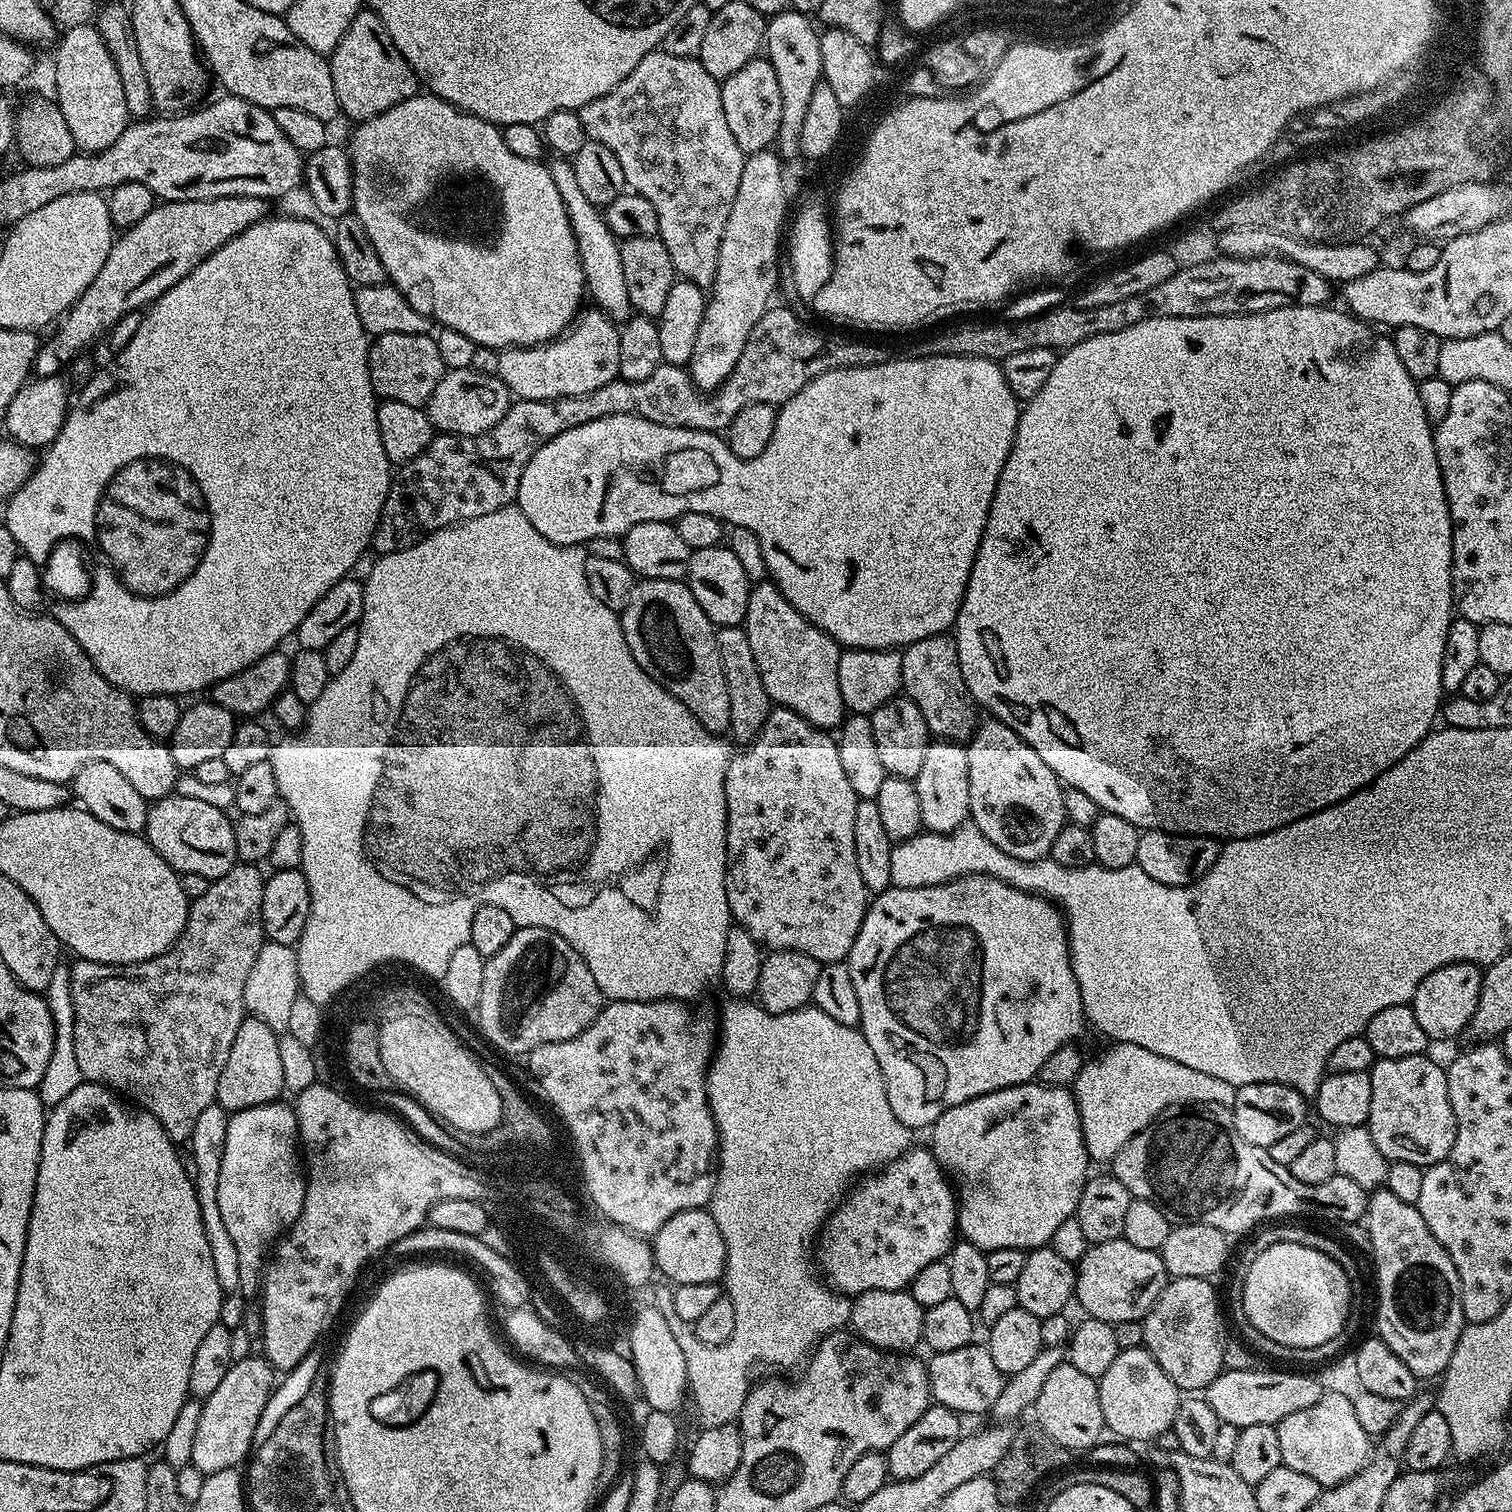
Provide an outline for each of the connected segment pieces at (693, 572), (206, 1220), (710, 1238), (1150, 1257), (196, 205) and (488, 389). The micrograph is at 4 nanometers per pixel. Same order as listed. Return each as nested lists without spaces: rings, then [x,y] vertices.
[[[723,543],[693,548],[686,583],[690,594],[694,594],[694,602],[702,606],[702,614],[706,614],[706,618],[710,618],[710,622],[717,629],[739,628],[743,625],[753,581],[746,578],[746,569],[738,563],[734,550],[730,550]]]
[[[217,1103],[202,1110],[190,1153],[198,1164],[194,1183],[198,1194],[198,1206],[202,1214],[202,1226],[206,1230],[206,1242],[210,1242],[210,1255],[214,1257],[214,1270],[218,1273],[218,1286],[224,1293],[232,1294],[240,1286],[238,1250],[234,1250],[234,1241],[231,1240],[230,1234],[226,1234],[226,1226],[222,1226],[222,1214],[218,1210],[218,1174],[222,1174],[222,1150],[226,1146],[228,1118],[229,1113]]]
[[[704,1208],[682,1210],[655,1232],[650,1240],[655,1267],[673,1285],[690,1282],[720,1282],[726,1266],[726,1242],[711,1211]]]
[[[1119,1239],[1093,1244],[1078,1261],[1075,1303],[1084,1307],[1085,1317],[1115,1326],[1118,1322],[1143,1321],[1170,1277],[1159,1251],[1151,1252]]]
[[[245,196],[210,198],[209,200],[170,200],[157,203],[132,228],[115,237],[102,270],[72,307],[55,325],[56,333],[41,343],[36,351],[36,376],[54,376],[63,364],[75,358],[76,352],[88,348],[96,339],[107,337],[110,329],[126,314],[147,309],[167,288],[190,274],[214,250],[226,246],[230,238],[269,215],[269,201]]]
[[[472,368],[445,371],[444,377],[434,386],[430,394],[426,411],[428,421],[440,434],[454,436],[477,436],[490,430],[502,420],[510,403],[508,387],[500,377],[475,372]]]

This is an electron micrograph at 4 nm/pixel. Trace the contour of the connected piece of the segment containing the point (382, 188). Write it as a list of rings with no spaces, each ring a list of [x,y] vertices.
[[[431,94],[414,95],[406,102],[398,102],[398,106],[390,106],[390,110],[386,110],[382,114],[372,116],[369,120],[359,121],[353,128],[356,129],[352,132],[352,144],[350,143],[350,155],[352,158],[352,212],[358,218],[358,222],[362,222],[364,233],[370,238],[374,250],[378,250],[378,258],[382,258],[382,266],[386,266],[388,280],[400,289],[400,293],[404,295],[406,302],[410,302],[410,306],[414,306],[414,310],[418,310],[418,314],[431,318],[440,328],[458,330],[458,334],[466,334],[466,338],[473,340],[479,347],[497,350],[529,348],[535,344],[545,344],[547,340],[557,339],[568,331],[570,325],[577,319],[578,313],[581,311],[580,303],[586,300],[586,289],[584,286],[584,275],[582,274],[582,262],[580,261],[578,246],[574,238],[574,230],[570,226],[570,218],[566,214],[566,206],[562,202],[562,194],[558,194],[558,186],[554,186],[554,178],[550,178],[548,173],[549,165],[547,163],[531,160],[530,158],[518,158],[518,154],[511,153],[506,147],[503,131],[497,125],[491,124],[488,120],[483,120],[477,116],[472,116],[469,112],[462,112],[450,102],[446,102],[442,98]]]

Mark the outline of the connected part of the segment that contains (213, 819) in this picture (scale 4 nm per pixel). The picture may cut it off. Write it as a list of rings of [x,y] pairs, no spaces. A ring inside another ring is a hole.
[[[173,794],[155,801],[148,809],[143,835],[160,857],[185,877],[205,876],[205,881],[211,882],[238,863],[233,821],[228,821],[227,814],[218,805],[200,796]]]

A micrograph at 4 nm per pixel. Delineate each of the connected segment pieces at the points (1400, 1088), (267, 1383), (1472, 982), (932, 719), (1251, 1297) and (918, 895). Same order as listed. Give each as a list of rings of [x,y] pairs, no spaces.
[[[1427,1055],[1393,1060],[1377,1059],[1368,1072],[1372,1093],[1366,1125],[1374,1146],[1391,1162],[1414,1162],[1427,1169],[1450,1154],[1456,1119],[1446,1090],[1446,1071]]]
[[[253,1354],[232,1361],[230,1370],[226,1370],[226,1378],[222,1378],[214,1394],[202,1401],[202,1419],[198,1422],[198,1430],[194,1430],[191,1463],[195,1468],[207,1474],[243,1465],[249,1459],[257,1439],[256,1427],[272,1396],[272,1376],[274,1369],[263,1355]]]
[[[1458,962],[1442,966],[1434,970],[1434,974],[1426,974],[1426,978],[1418,982],[1418,990],[1414,990],[1410,1006],[1414,1010],[1414,1018],[1418,1018],[1422,1030],[1426,1030],[1429,1041],[1448,1040],[1471,1025],[1474,1010],[1478,1010],[1478,998],[1483,981],[1481,965]]]
[[[948,634],[922,638],[903,649],[900,657],[903,695],[912,700],[918,706],[918,710],[922,710],[922,718],[926,718],[929,733],[933,737],[953,742],[971,740],[978,727],[978,705],[962,678],[955,639]]]
[[[1282,1242],[1258,1254],[1244,1282],[1244,1310],[1250,1323],[1281,1349],[1313,1348],[1330,1342],[1350,1320],[1350,1276],[1336,1261],[1308,1246]]]
[[[959,876],[957,880],[929,882],[921,888],[887,888],[869,903],[862,930],[858,930],[858,938],[854,938],[846,963],[854,990],[858,993],[858,1027],[866,1042],[870,1042],[874,1058],[878,1058],[886,1098],[890,1098],[894,1118],[910,1130],[927,1129],[943,1112],[950,1110],[950,1106],[970,1102],[970,1098],[1035,1081],[1042,1062],[1046,1062],[1058,1046],[1073,1043],[1077,1039],[1075,1036],[1086,1028],[1082,994],[1078,990],[1078,978],[1074,978],[1072,956],[1068,952],[1068,929],[1063,911],[1053,901],[1045,900],[1034,892],[1024,892],[993,876]]]

